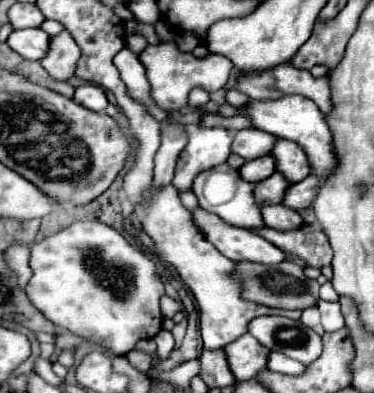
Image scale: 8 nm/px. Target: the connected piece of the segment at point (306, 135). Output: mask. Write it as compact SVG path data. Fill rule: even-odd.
M292 95L278 98L278 100L262 100L262 102L250 102L246 106L246 114L252 118L256 128L266 130L272 136L294 140L308 156L312 174L318 176L320 182L326 182L330 176L334 176L338 168L338 160L334 160L334 148L330 148L330 126L326 124L326 116L318 110L318 106L312 100L306 100L304 96Z

